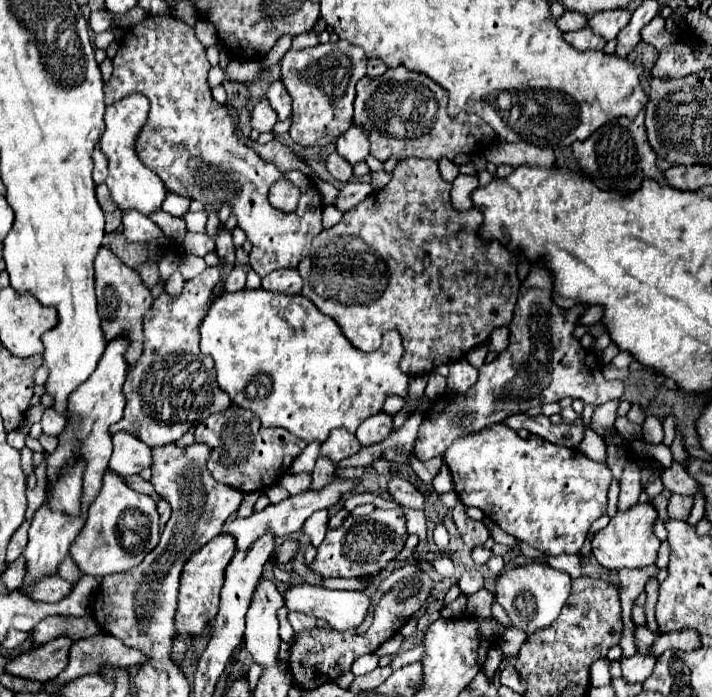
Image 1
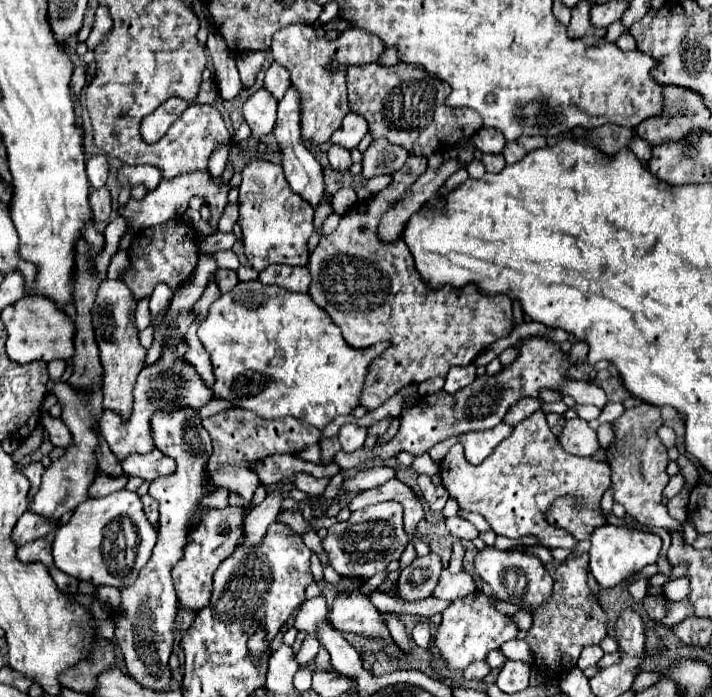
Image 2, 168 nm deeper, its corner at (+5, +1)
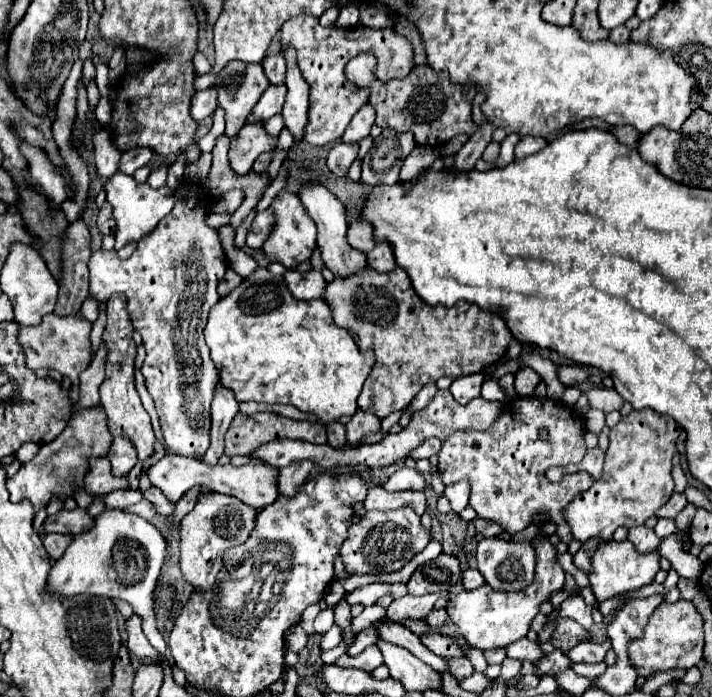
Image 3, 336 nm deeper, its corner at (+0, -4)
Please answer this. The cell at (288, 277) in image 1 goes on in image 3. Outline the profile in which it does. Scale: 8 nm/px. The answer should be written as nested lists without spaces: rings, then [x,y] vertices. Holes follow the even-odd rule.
[[[310,269],[310,273],[286,271],[284,283],[288,285],[290,293],[298,299],[318,299],[318,297],[322,297],[324,287],[326,287],[322,273],[316,269]]]

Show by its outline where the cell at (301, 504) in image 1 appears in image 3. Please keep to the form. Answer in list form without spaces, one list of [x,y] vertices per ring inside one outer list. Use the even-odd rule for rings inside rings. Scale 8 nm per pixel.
[[[402,467],[396,473],[392,473],[388,477],[388,481],[382,483],[382,487],[386,491],[406,491],[406,489],[414,489],[414,491],[422,491],[426,487],[426,479],[420,471],[416,469],[408,469]]]

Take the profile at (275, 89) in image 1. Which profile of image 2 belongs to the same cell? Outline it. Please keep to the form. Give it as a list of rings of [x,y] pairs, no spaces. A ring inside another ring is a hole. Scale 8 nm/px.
[[[271,62],[271,66],[267,68],[267,72],[265,72],[265,88],[277,98],[277,100],[281,100],[283,98],[283,94],[285,94],[285,90],[289,88],[289,72],[287,72],[287,68],[285,66],[281,66],[281,64],[277,64],[277,62]]]

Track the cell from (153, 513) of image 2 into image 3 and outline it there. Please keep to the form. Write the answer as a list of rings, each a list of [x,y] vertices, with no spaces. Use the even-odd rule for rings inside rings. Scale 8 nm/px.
[[[142,499],[142,501],[140,501],[140,503],[136,503],[136,505],[130,505],[130,507],[128,507],[128,511],[134,511],[136,515],[140,515],[140,517],[144,517],[144,519],[148,519],[148,521],[156,515],[154,505],[152,505],[150,501],[146,501],[146,499]]]

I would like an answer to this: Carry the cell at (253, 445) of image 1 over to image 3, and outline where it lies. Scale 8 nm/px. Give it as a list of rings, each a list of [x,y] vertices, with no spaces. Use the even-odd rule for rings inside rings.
[[[256,413],[256,415],[236,415],[230,429],[226,431],[226,449],[224,453],[228,457],[234,455],[252,455],[260,445],[266,445],[270,441],[278,439],[300,439],[300,441],[310,441],[310,443],[326,443],[326,425],[322,423],[310,423],[310,421],[294,421],[288,417],[282,417],[278,413]]]

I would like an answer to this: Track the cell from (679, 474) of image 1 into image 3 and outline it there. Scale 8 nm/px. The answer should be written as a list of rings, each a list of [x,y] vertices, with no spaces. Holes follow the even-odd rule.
[[[672,493],[672,497],[668,499],[668,503],[658,511],[658,517],[668,517],[668,519],[674,519],[684,507],[688,505],[684,493]]]

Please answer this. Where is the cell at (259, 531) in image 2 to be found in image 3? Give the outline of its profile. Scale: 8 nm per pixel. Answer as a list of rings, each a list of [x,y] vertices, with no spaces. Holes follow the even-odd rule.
[[[302,461],[302,463],[292,463],[284,469],[280,469],[278,475],[278,493],[286,495],[286,497],[294,497],[298,487],[308,479],[310,469],[314,465],[310,461]]]

